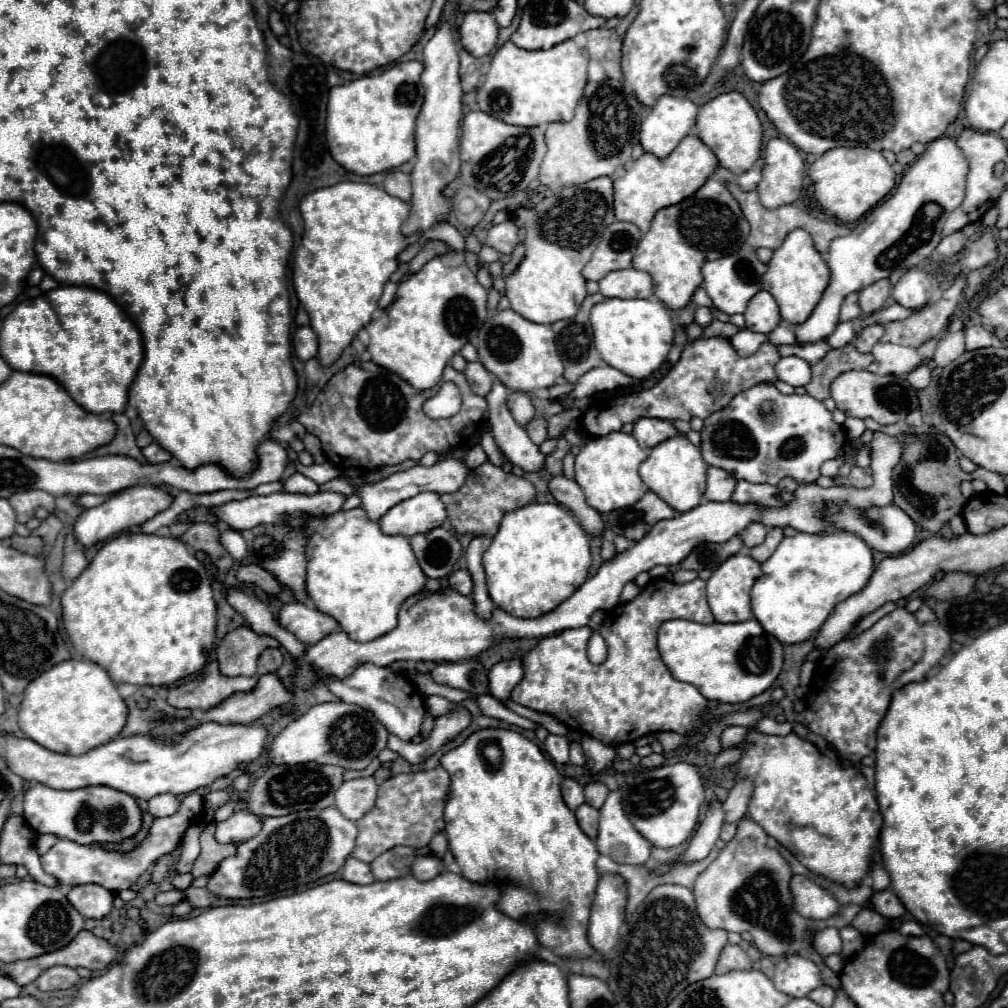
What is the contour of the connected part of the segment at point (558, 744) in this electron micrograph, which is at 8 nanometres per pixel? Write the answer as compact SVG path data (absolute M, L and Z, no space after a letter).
M550 734L546 738L546 742L544 742L544 750L546 750L546 754L554 762L558 762L558 764L570 764L570 760L568 760L568 740L564 736Z

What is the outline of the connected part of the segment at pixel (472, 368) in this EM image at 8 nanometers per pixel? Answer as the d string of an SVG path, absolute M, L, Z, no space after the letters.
M470 362L464 370L464 376L466 376L466 380L468 380L474 394L484 398L492 390L494 376L488 374L488 370L484 370L484 366L480 362Z

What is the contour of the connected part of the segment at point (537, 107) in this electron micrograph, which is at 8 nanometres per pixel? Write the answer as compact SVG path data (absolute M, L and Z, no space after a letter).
M574 40L562 42L550 50L522 50L506 42L492 58L490 70L478 88L478 106L482 112L516 126L540 126L550 122L570 122L580 94L588 82L588 56Z

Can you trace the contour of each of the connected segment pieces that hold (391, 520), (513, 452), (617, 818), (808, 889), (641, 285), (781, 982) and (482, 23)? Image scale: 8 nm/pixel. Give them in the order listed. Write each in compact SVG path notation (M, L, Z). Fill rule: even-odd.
M420 492L414 498L398 502L380 520L380 530L384 534L416 536L432 528L442 526L446 520L446 508L436 492Z
M490 410L490 428L500 452L524 472L538 472L546 464L546 456L530 440L526 430L518 426L512 414L506 410Z
M610 792L600 808L600 828L596 846L600 854L610 856L618 864L644 864L650 858L650 842L636 832L622 810L620 792Z
M792 876L790 892L794 898L794 910L804 918L830 918L840 910L834 896L806 876Z
M634 268L610 272L598 284L604 298L650 298L654 290L650 274Z
M792 954L792 956L784 956L776 964L774 984L780 992L794 998L802 998L808 992L812 992L816 986L820 986L822 980L818 966L810 958L802 954Z
M468 12L460 24L460 42L476 58L496 48L498 24L490 12Z

